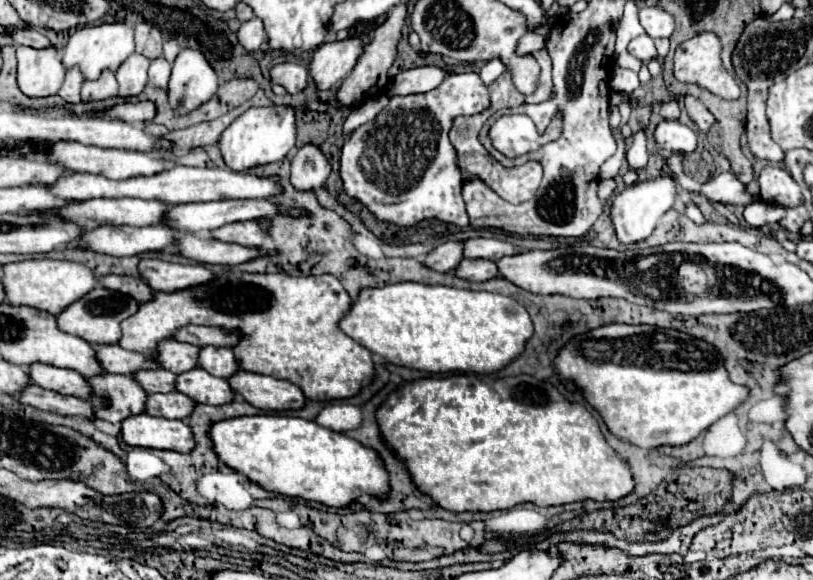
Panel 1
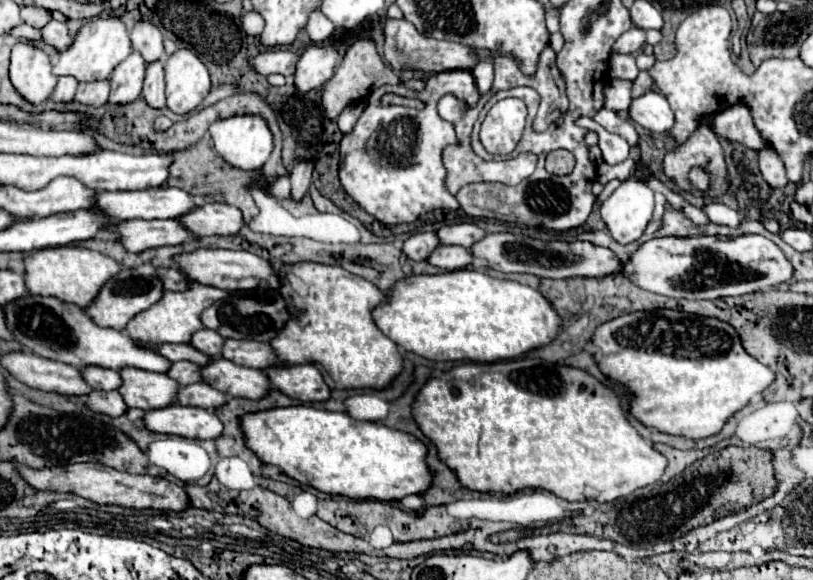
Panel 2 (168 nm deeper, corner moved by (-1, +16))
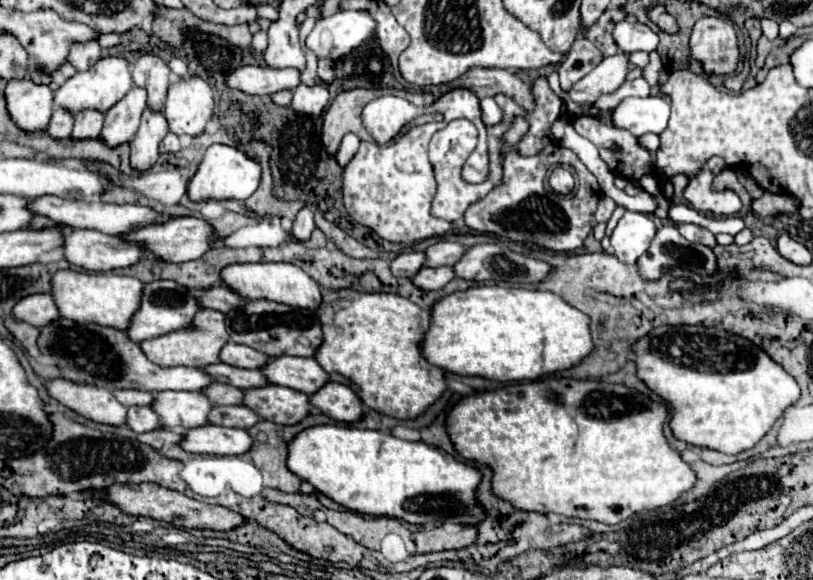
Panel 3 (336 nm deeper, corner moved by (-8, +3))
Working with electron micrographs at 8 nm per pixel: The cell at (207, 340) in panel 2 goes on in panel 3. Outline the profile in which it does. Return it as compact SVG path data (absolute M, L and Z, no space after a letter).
M229 341L225 345L225 349L221 349L221 361L227 365L235 365L235 367L245 367L245 369L261 369L265 367L269 361L273 361L273 357L247 347L247 345L239 345Z

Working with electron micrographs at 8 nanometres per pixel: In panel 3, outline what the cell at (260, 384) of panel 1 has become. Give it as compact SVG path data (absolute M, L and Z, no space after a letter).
M329 383L325 389L319 389L315 395L311 395L311 405L321 409L321 413L327 417L343 423L357 423L365 413L359 395L341 383Z

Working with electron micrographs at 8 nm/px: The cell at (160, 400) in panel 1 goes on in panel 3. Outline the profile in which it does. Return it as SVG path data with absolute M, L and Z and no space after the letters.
M229 405L229 407L213 407L209 413L209 421L213 425L225 425L225 427L237 427L237 429L251 429L255 423L261 421L261 417L251 411L245 405Z

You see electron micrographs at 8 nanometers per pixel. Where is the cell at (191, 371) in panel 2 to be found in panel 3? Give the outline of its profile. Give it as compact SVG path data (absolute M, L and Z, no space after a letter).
M227 383L209 385L209 389L205 389L205 395L215 405L243 405L243 389L237 389Z

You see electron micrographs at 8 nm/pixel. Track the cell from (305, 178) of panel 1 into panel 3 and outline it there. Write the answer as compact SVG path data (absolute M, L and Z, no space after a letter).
M303 207L297 215L297 219L293 221L293 229L291 229L291 235L297 239L297 241L309 241L311 237L311 231L315 229L315 223L313 223L313 213L309 207Z

